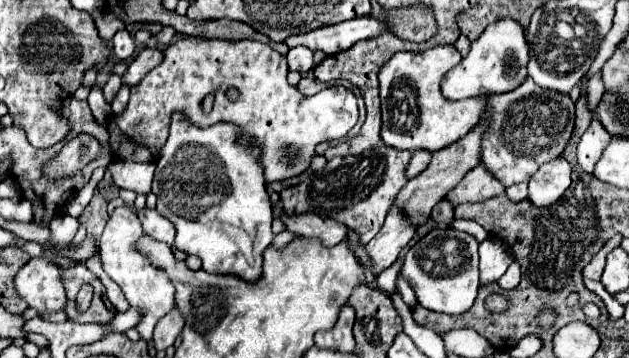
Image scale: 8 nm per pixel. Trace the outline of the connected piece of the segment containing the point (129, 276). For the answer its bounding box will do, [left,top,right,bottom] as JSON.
[100,207,176,341]

